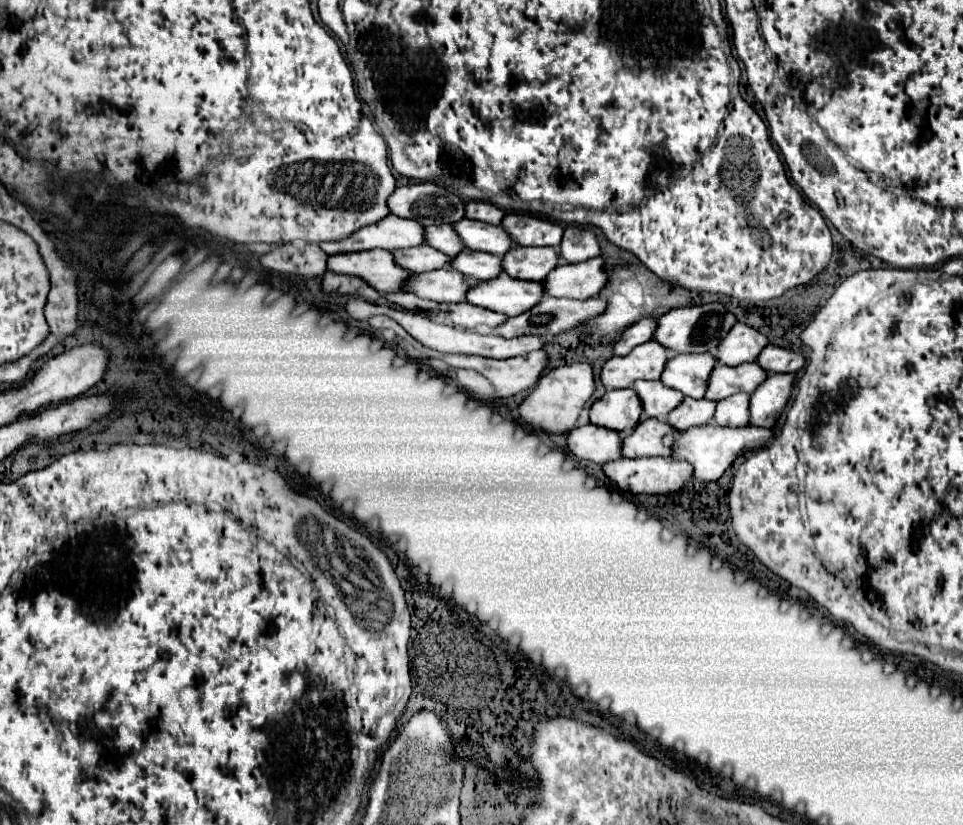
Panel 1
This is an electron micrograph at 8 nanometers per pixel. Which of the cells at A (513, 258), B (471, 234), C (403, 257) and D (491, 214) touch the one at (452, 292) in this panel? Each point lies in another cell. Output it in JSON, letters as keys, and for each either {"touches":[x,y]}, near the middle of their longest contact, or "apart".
{"A":"apart","B":"apart","C":{"touches":[429,270]},"D":"apart"}

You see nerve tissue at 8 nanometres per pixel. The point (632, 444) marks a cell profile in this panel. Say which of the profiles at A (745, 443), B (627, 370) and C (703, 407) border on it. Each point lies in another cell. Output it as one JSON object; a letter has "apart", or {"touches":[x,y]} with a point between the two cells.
{"A":{"touches":[673,444]},"B":"apart","C":{"touches":[672,427]}}

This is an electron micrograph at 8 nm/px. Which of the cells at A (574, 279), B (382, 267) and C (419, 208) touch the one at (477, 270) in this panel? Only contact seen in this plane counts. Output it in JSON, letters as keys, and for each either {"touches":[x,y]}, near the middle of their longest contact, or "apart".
{"A":"apart","B":"apart","C":"apart"}

